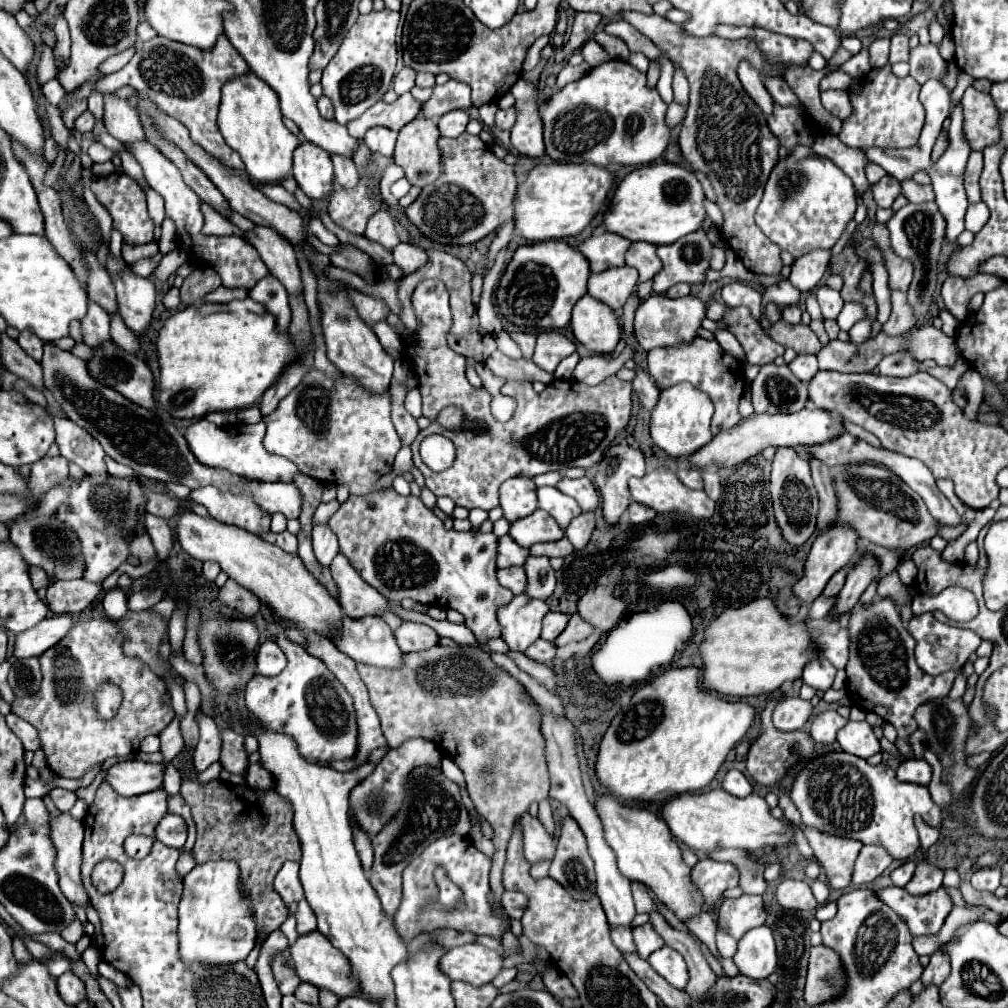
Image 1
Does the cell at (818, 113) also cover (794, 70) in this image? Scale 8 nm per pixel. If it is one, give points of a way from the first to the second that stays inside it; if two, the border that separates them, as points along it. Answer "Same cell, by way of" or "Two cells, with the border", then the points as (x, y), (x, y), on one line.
Same cell, by way of (810, 90)

